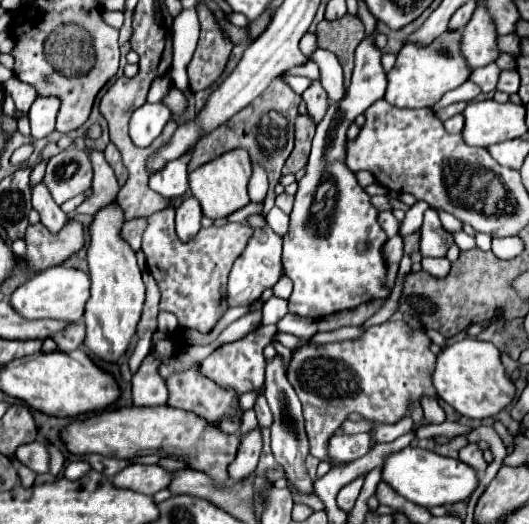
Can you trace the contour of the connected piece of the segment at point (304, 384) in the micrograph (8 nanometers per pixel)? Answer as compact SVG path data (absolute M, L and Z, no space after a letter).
M390 319L370 327L356 341L326 345L302 345L292 353L288 379L304 407L310 453L328 461L328 441L350 413L362 413L372 423L398 423L410 417L410 405L422 397L438 399L430 383L434 355L424 327L414 327L402 319Z

